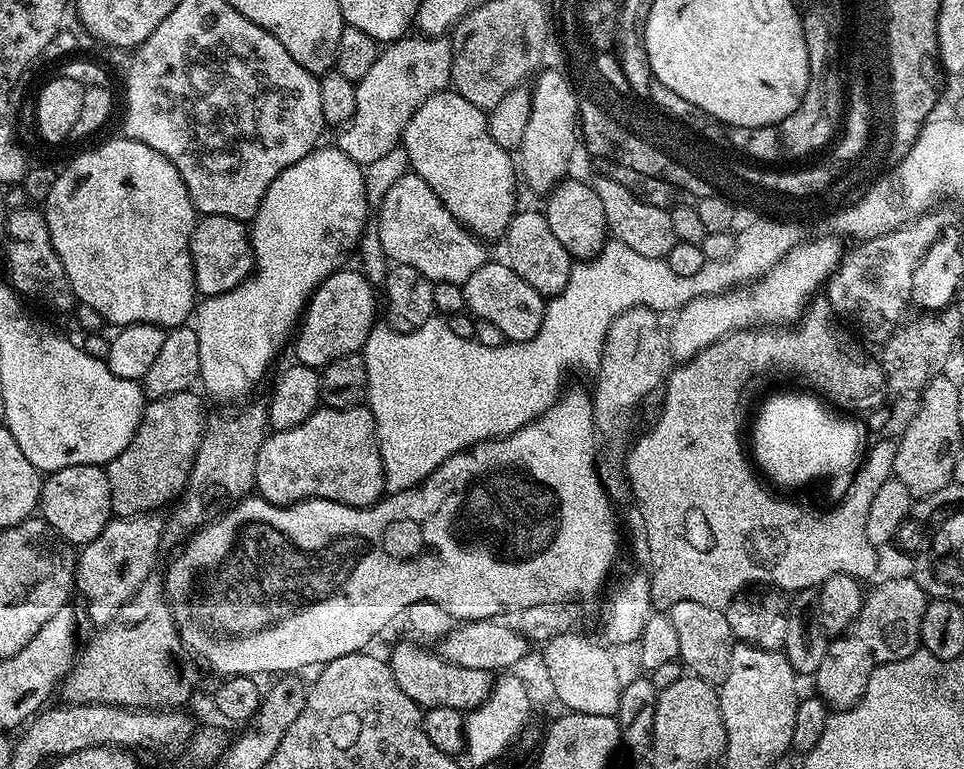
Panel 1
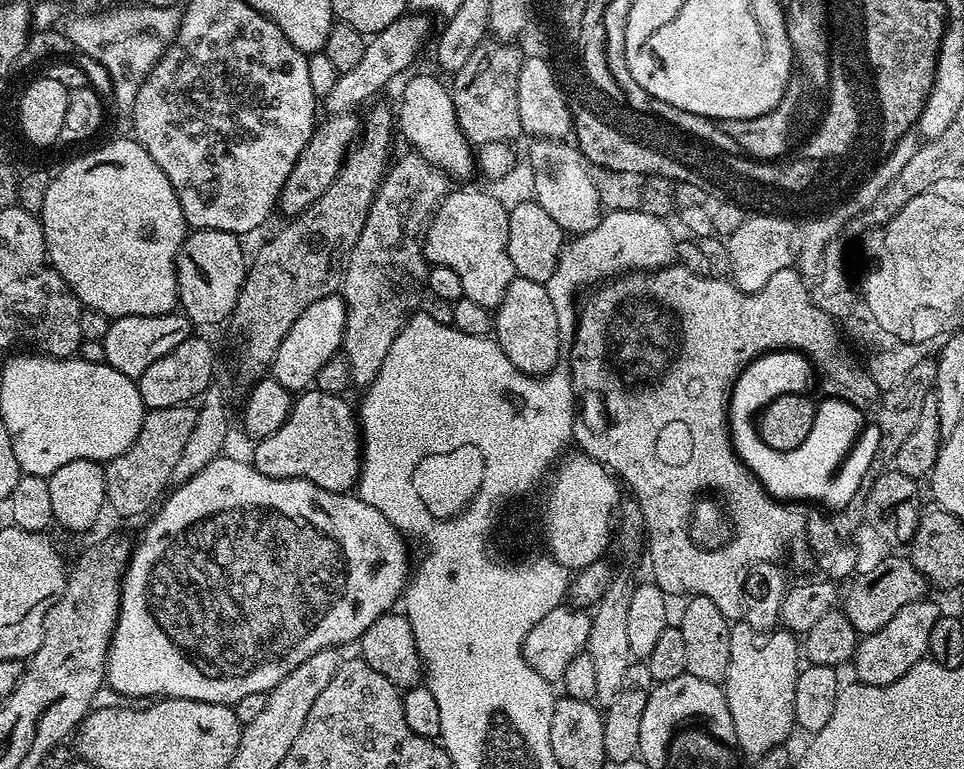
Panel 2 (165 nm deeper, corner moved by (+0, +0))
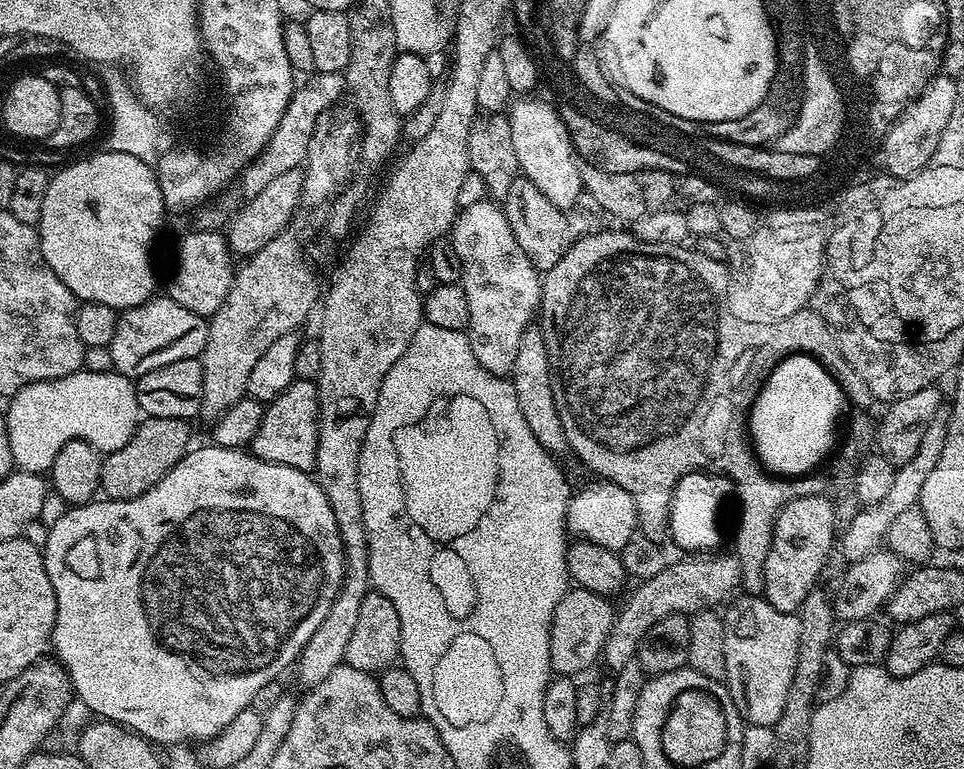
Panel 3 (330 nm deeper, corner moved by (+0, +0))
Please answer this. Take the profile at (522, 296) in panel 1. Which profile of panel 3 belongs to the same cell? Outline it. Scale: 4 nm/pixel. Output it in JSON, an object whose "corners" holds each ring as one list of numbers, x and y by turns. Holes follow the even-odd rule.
{"corners":[[529,326,522,334,522,338,518,342,517,357,514,358,513,366,510,371,510,383,516,401,520,404,522,410,522,418,526,418,526,424,530,426,530,430,534,430,534,436,542,442,542,446,553,454,560,453,562,449,568,448,568,439,564,437,564,431,560,425,560,415,556,409,556,403,552,397,552,367,550,366,550,358,546,350,546,342,544,335,540,333,539,327]]}

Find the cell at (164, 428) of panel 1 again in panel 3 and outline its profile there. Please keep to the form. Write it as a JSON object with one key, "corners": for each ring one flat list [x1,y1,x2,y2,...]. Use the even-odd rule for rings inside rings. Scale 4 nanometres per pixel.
{"corners":[[149,416,141,419,136,425,136,433,118,450,107,453,100,462,100,492,110,500,133,500,146,490,150,490,176,463,190,450,193,443,189,421,178,418,154,418]]}

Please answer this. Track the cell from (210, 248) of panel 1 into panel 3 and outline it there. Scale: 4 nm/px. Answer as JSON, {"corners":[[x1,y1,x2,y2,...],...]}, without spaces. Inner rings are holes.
{"corners":[[195,230,180,244,180,253,176,256,176,273,166,288,166,295,178,306,186,306,194,314,210,318,222,306,226,294,230,294,234,275,233,253,228,241,216,230]]}

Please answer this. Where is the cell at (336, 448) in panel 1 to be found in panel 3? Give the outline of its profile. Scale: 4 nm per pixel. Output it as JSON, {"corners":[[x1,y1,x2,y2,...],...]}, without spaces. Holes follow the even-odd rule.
{"corners":[[293,380,286,390,282,390,265,407,262,426,258,426,258,434,252,440,250,451,259,460,271,464,290,466,299,472,311,473,316,466,316,451,318,450,318,430,320,429,320,394,311,380]]}

